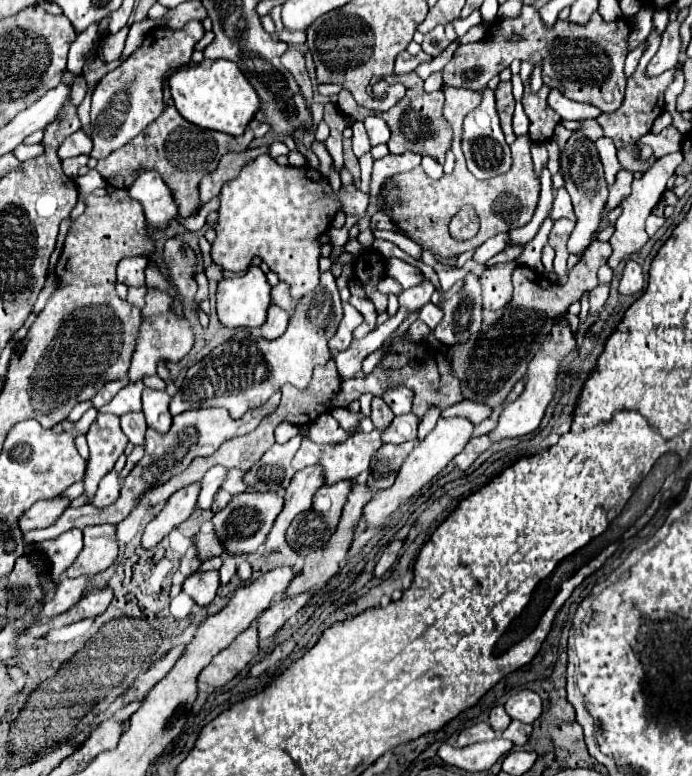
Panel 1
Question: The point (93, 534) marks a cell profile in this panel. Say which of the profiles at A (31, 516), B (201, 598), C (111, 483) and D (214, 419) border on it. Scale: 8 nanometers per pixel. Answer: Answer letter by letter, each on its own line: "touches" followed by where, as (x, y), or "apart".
A: apart
B: apart
C: apart
D: touches (99, 524)

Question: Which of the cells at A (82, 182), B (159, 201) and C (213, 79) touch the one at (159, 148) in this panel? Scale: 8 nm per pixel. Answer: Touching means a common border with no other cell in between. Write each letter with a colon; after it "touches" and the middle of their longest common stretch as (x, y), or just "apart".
A: touches (102, 177)
B: touches (164, 182)
C: touches (205, 128)

